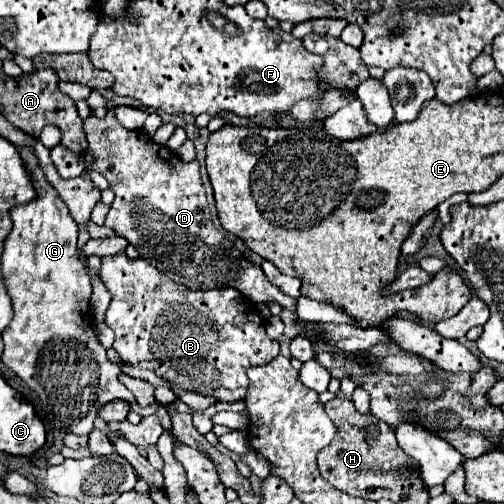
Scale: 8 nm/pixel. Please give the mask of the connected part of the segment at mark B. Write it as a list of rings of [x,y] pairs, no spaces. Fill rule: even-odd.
[[[126,253],[108,255],[102,259],[100,279],[112,293],[112,303],[106,311],[106,325],[116,333],[114,349],[120,359],[128,365],[154,371],[158,377],[176,383],[180,389],[196,391],[200,395],[212,395],[220,401],[238,401],[246,397],[248,377],[246,369],[264,365],[278,355],[278,341],[266,335],[266,323],[260,319],[256,305],[252,305],[240,291],[212,289],[212,291],[190,291],[182,283],[168,279],[156,271],[144,259],[130,259]]]

